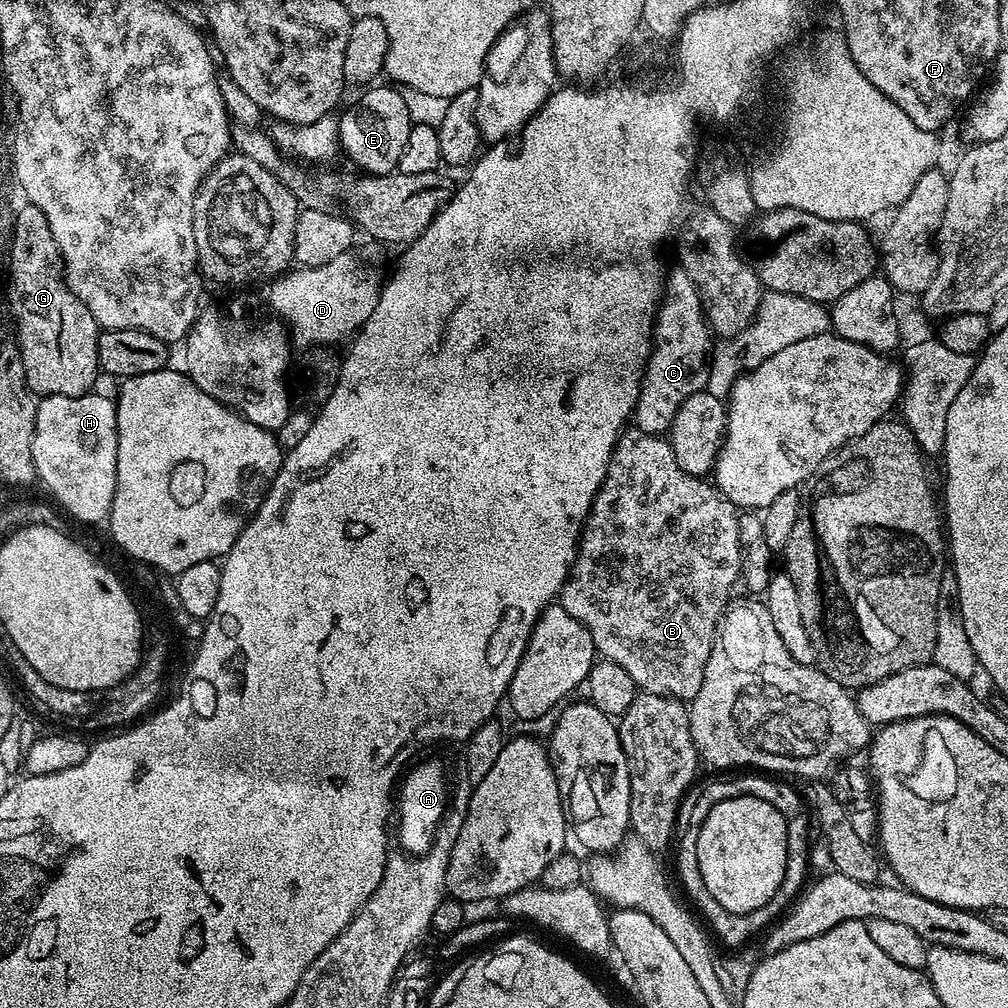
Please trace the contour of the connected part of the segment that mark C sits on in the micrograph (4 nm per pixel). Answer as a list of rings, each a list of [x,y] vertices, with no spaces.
[[[674,268],[669,276],[667,273],[666,287],[654,317],[652,350],[642,369],[634,413],[635,427],[651,436],[667,433],[674,414],[678,414],[678,406],[682,406],[690,394],[707,389],[708,365],[714,351],[714,333],[705,321],[699,291],[684,268]]]

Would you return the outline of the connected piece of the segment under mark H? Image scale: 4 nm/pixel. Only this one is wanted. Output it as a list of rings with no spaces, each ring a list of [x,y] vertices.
[[[93,394],[43,397],[36,406],[32,457],[39,483],[44,483],[52,491],[53,498],[57,500],[55,503],[64,512],[66,510],[74,519],[85,520],[88,524],[96,524],[99,520],[100,523],[107,521],[108,512],[112,509],[114,502],[116,471],[118,470],[115,403]]]

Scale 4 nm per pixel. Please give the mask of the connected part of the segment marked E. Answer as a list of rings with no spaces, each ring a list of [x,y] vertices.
[[[369,87],[369,92],[353,108],[339,113],[340,152],[348,155],[360,167],[357,169],[361,173],[369,176],[386,176],[399,169],[402,149],[406,146],[406,137],[410,134],[413,122],[399,87],[376,87]]]

